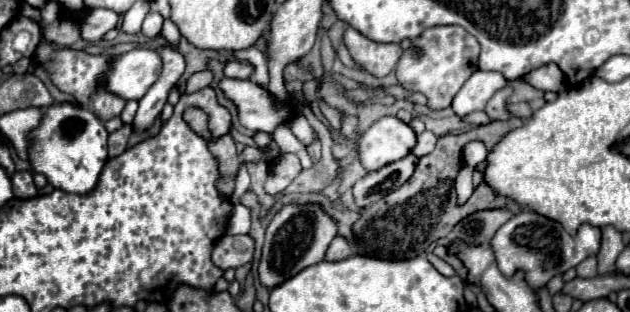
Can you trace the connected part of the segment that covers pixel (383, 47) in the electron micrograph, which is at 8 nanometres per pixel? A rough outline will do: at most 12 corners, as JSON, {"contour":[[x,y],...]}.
{"contour":[[349,27],[343,37],[353,61],[373,77],[391,73],[399,43],[375,43]]}

